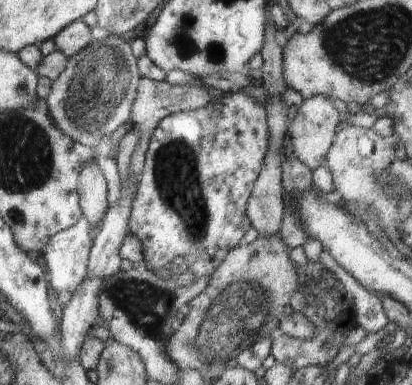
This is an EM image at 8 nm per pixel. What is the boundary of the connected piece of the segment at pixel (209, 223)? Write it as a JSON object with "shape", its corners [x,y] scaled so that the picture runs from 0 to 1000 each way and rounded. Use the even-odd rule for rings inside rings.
{"shape":[[[549,239],[529,255],[517,255],[498,278],[476,286],[437,288],[398,304],[371,338],[364,371],[352,403],[347,449],[337,457],[330,481],[330,504],[320,522],[318,553],[311,574],[311,595],[330,610],[347,636],[350,675],[362,699],[386,699],[405,683],[415,683],[425,668],[444,668],[459,704],[468,704],[478,719],[507,717],[536,688],[536,681],[561,652],[575,644],[585,616],[604,600],[612,579],[604,579],[602,525],[609,517],[612,494],[619,491],[619,465],[631,460],[638,439],[638,418],[650,392],[650,312],[648,281],[614,249],[590,239]]]}

